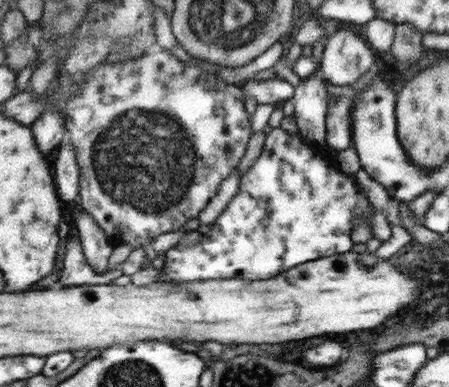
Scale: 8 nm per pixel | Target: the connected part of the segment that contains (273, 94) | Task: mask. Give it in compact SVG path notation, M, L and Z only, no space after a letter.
M280 77L260 81L250 79L242 87L246 98L256 98L259 105L292 101L295 95L294 86Z

